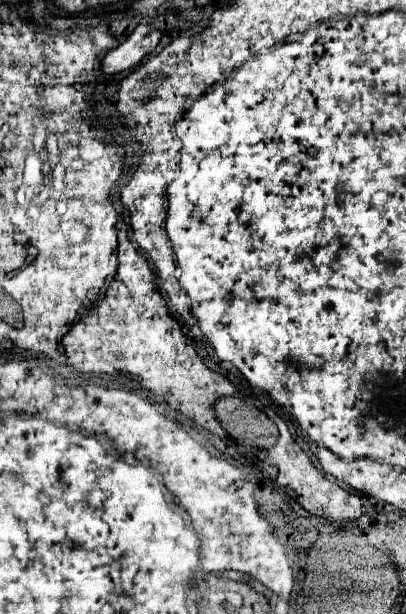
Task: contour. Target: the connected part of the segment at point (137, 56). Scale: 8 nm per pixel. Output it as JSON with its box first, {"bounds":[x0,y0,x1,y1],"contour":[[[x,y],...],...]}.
{"bounds":[101,25,161,75],"contour":[[[137,25],[135,31],[119,47],[105,55],[101,61],[101,71],[105,75],[113,75],[137,67],[141,59],[159,45],[159,39],[161,31],[149,31],[149,25]]]}

